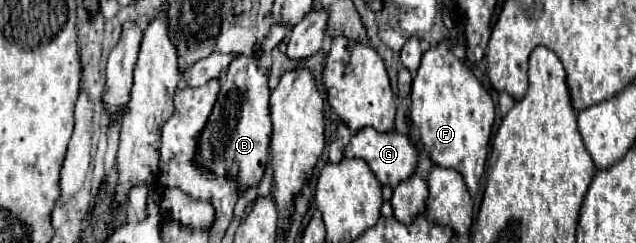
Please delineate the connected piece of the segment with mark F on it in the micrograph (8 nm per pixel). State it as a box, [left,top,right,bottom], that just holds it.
[410,39,494,195]

